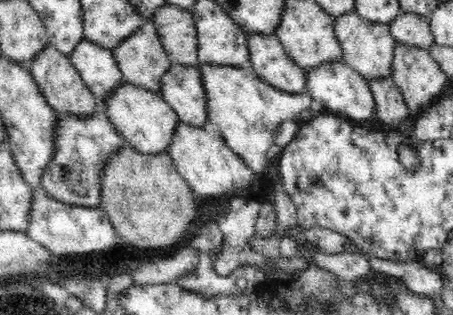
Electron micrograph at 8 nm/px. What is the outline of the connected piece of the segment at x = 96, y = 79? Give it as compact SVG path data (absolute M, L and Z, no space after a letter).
M86 38L77 44L69 60L95 95L97 109L103 108L107 96L125 83L112 51Z

